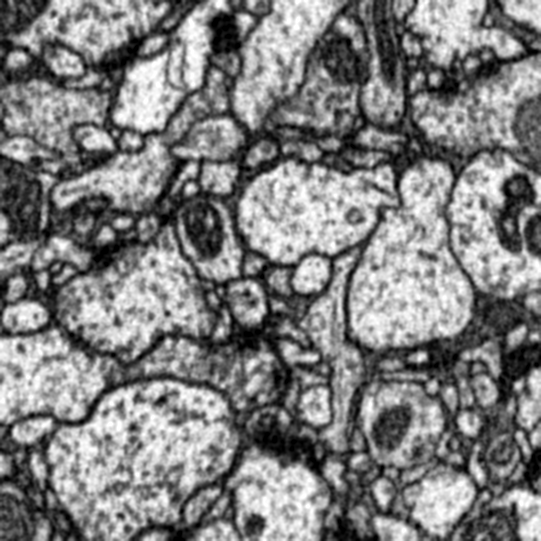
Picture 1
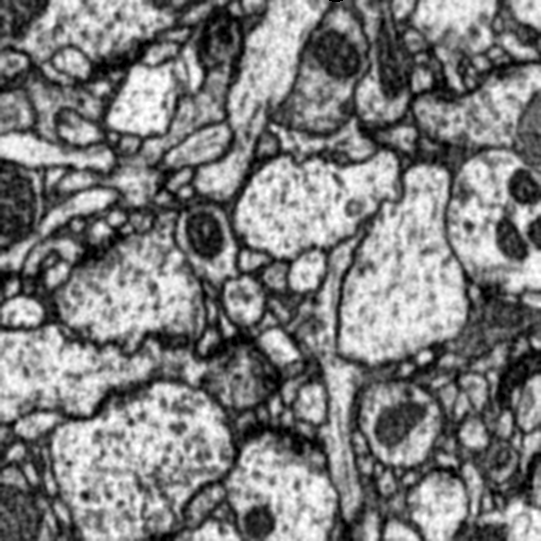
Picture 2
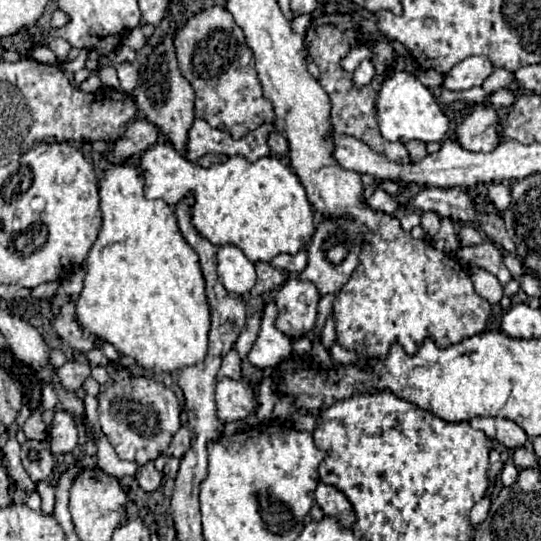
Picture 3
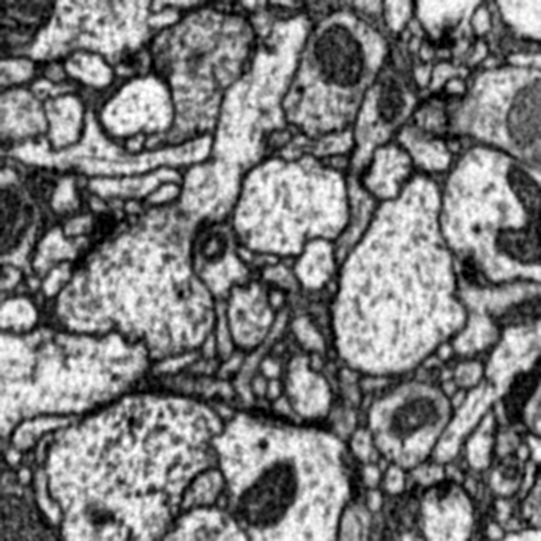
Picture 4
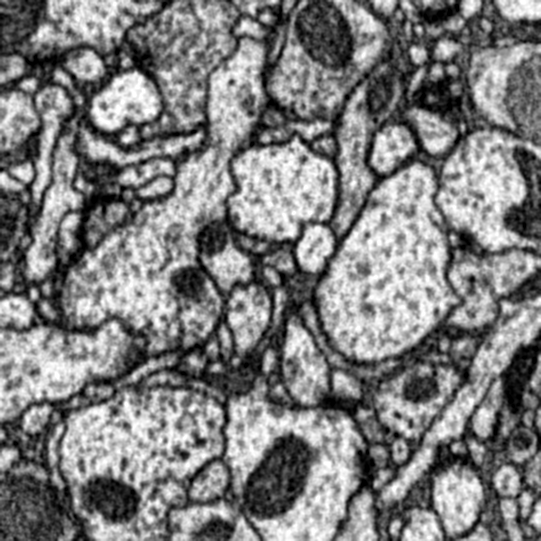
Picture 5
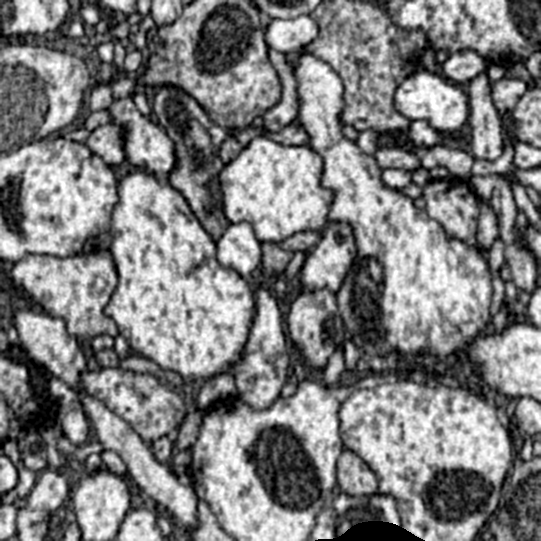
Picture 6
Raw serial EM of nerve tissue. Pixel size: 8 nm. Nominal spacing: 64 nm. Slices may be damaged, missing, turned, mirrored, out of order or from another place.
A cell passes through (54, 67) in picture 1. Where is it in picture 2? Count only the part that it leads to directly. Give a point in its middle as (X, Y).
(71, 61)

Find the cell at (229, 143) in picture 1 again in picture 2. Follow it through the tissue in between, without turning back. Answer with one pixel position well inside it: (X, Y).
(207, 145)

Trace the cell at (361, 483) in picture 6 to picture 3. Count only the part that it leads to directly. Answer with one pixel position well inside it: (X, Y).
(334, 503)

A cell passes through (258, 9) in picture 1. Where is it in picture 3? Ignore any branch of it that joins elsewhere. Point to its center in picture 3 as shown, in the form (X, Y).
(302, 3)

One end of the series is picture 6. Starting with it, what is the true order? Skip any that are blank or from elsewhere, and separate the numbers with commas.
6, 5, 4, 3, 2, 1

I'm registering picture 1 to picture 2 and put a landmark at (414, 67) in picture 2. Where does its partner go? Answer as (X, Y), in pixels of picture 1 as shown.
(412, 71)

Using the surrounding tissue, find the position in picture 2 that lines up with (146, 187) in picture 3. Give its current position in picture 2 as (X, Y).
(400, 189)

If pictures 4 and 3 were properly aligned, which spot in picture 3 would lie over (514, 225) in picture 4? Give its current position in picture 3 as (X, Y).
(27, 222)

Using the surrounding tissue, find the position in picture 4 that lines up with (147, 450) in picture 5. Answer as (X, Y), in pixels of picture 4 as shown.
(137, 460)

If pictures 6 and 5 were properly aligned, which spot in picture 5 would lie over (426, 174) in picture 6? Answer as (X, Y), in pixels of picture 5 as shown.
(127, 183)

